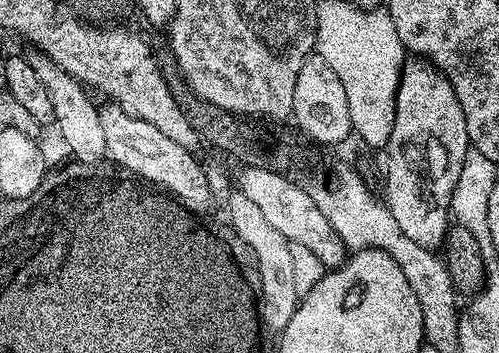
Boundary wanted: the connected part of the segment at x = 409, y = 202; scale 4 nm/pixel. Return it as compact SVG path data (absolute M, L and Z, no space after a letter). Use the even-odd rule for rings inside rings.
M407 61L402 67L398 92L394 95L392 132L384 147L384 153L386 153L384 201L386 207L392 212L392 220L400 224L400 232L404 232L408 240L416 240L418 246L426 246L433 252L443 245L448 223L452 218L450 209L452 192L456 188L456 180L460 180L460 168L470 149L470 137L464 120L464 112L460 108L460 100L456 100L454 90L446 78L425 61Z

